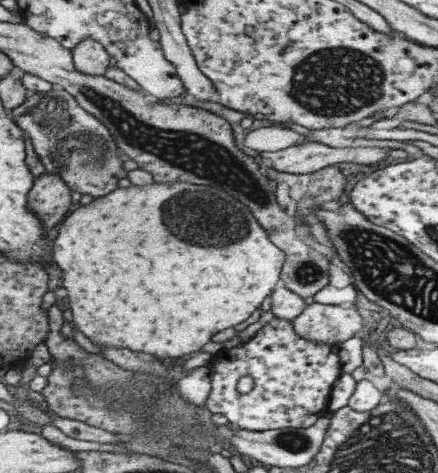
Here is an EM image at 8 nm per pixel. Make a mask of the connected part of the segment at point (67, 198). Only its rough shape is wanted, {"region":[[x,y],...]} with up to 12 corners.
{"region":[[45,172],[32,188],[30,208],[46,234],[72,214],[72,190]]}

